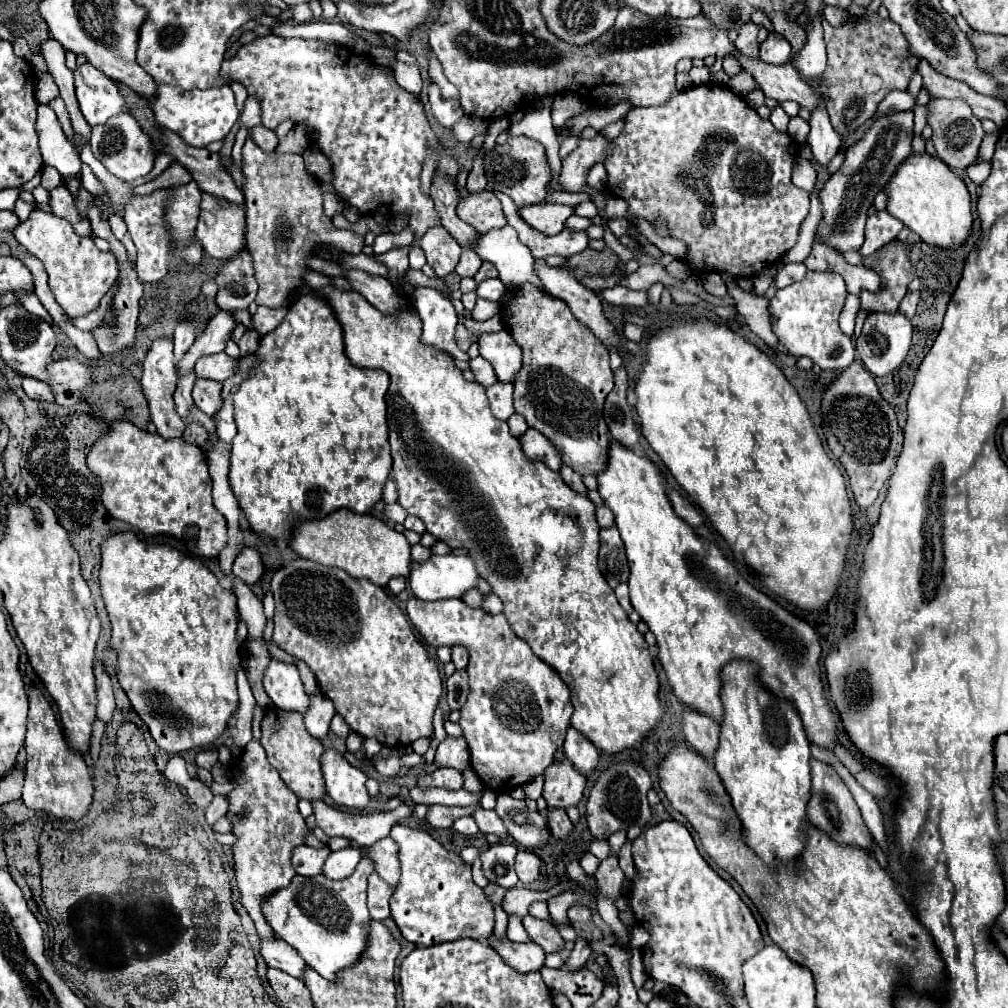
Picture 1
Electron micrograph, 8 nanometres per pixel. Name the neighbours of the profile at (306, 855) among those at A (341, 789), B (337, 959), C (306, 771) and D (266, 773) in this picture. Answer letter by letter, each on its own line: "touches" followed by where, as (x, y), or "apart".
A: apart
B: touches (308, 876)
C: apart
D: touches (291, 857)

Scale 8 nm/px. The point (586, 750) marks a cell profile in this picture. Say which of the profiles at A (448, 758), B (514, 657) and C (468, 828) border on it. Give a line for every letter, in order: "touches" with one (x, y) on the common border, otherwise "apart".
A: apart
B: touches (566, 735)
C: apart

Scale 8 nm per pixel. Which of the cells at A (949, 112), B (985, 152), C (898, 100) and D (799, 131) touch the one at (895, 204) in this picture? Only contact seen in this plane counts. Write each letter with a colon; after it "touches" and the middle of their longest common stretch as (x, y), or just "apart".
A: touches (945, 162)
B: apart
C: apart
D: apart

